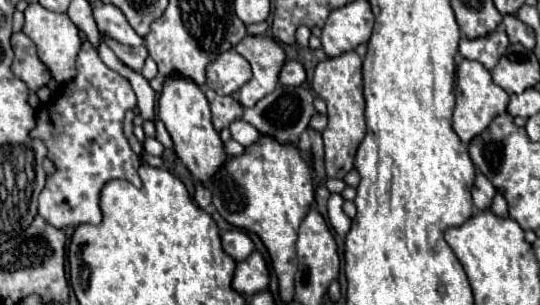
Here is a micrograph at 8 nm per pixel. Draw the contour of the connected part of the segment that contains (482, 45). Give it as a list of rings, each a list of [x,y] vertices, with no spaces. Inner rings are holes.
[[[496,30],[476,40],[468,40],[468,38],[460,40],[460,54],[468,60],[480,62],[486,70],[492,70],[496,66],[500,54],[504,54],[506,48],[508,48],[508,36],[504,30]]]

